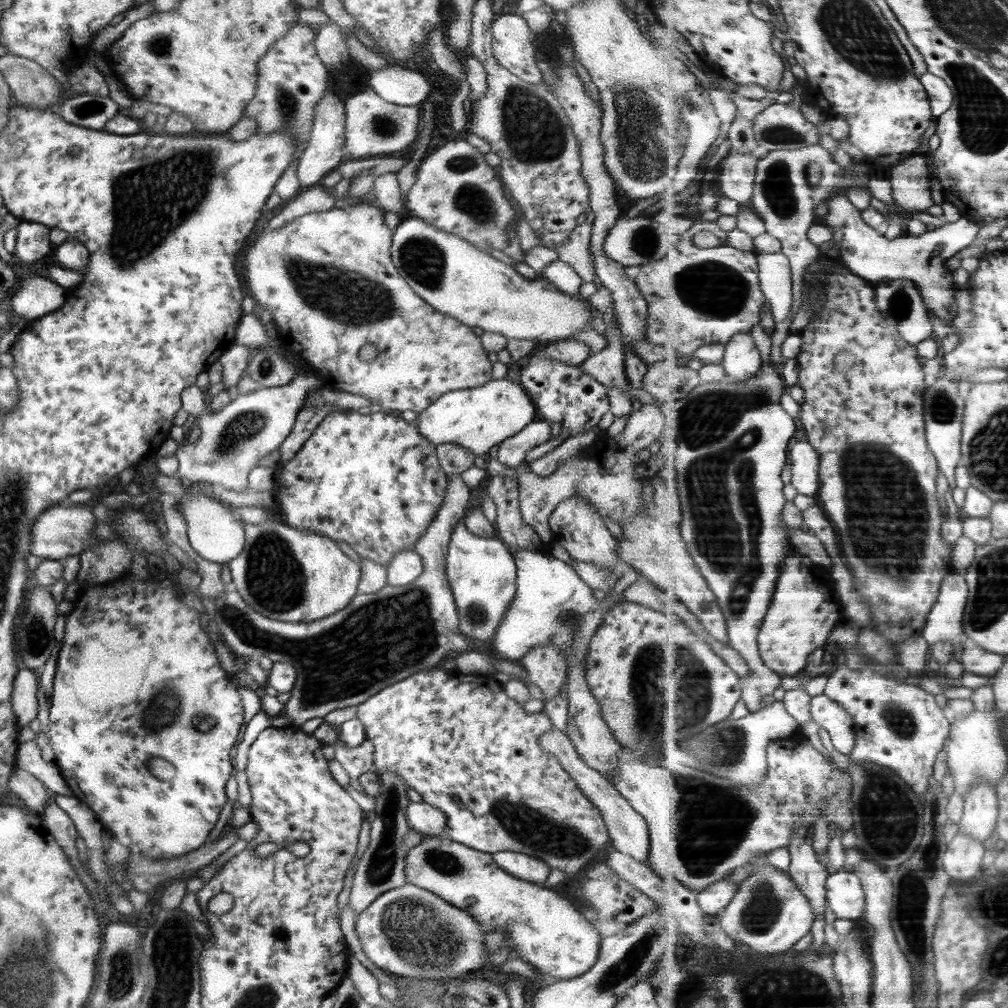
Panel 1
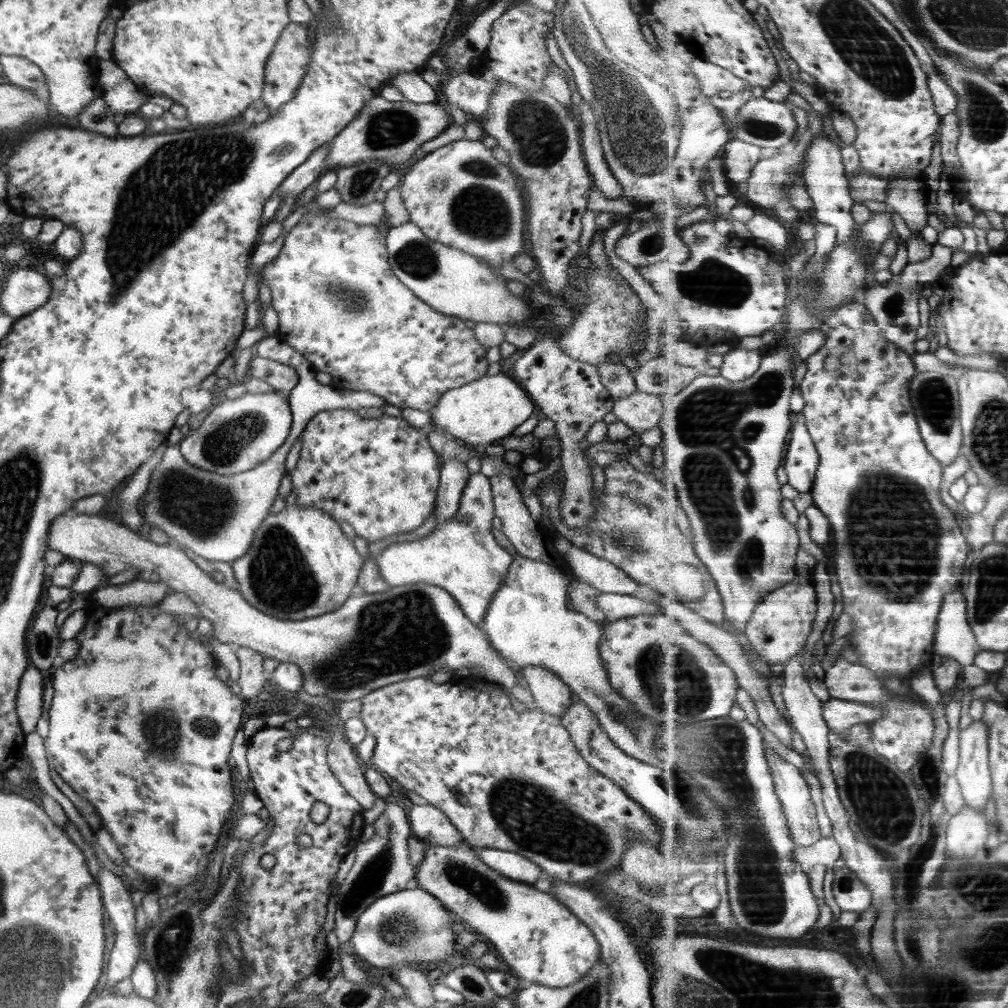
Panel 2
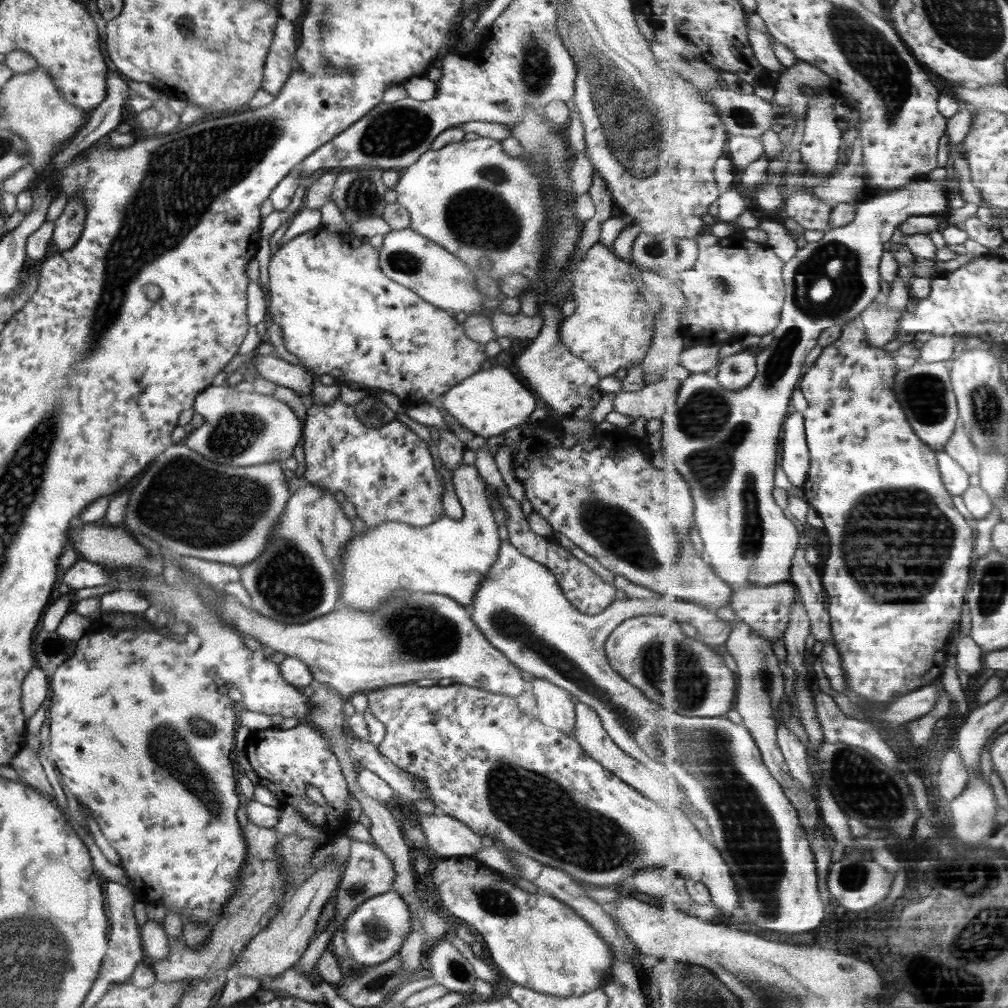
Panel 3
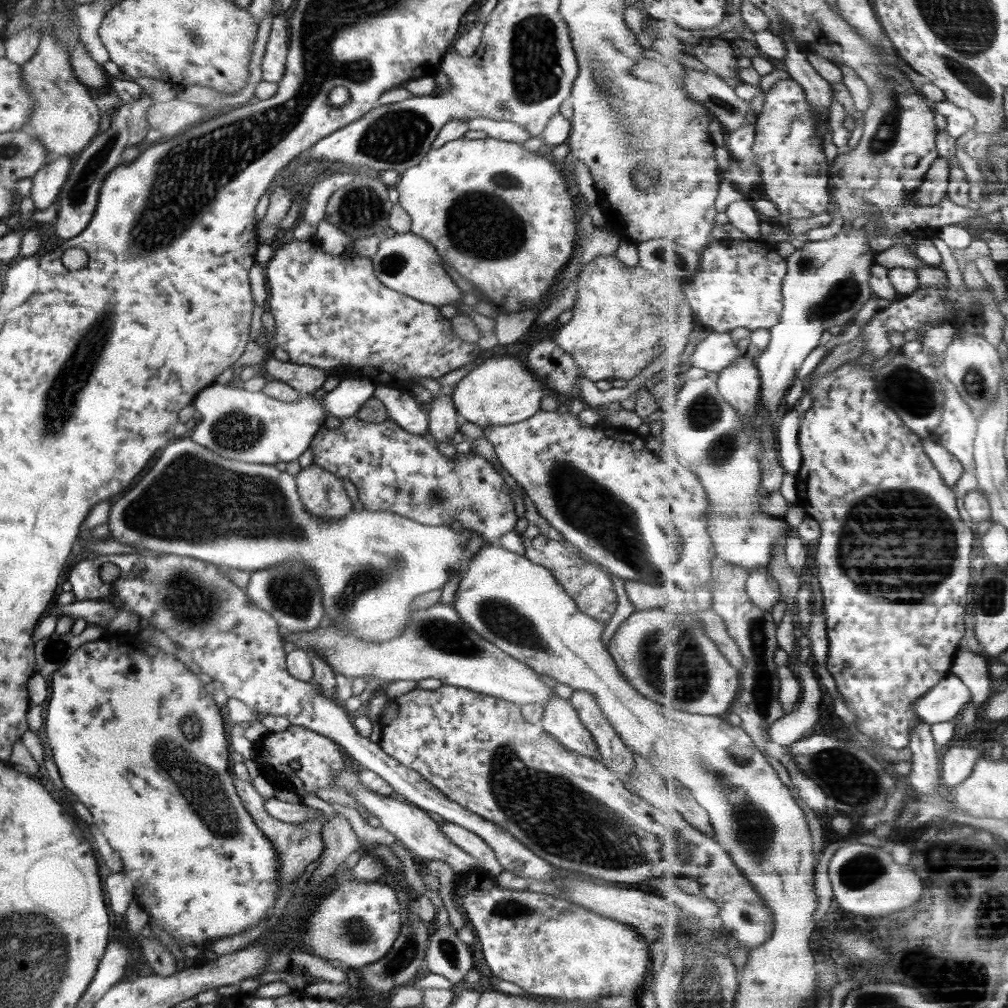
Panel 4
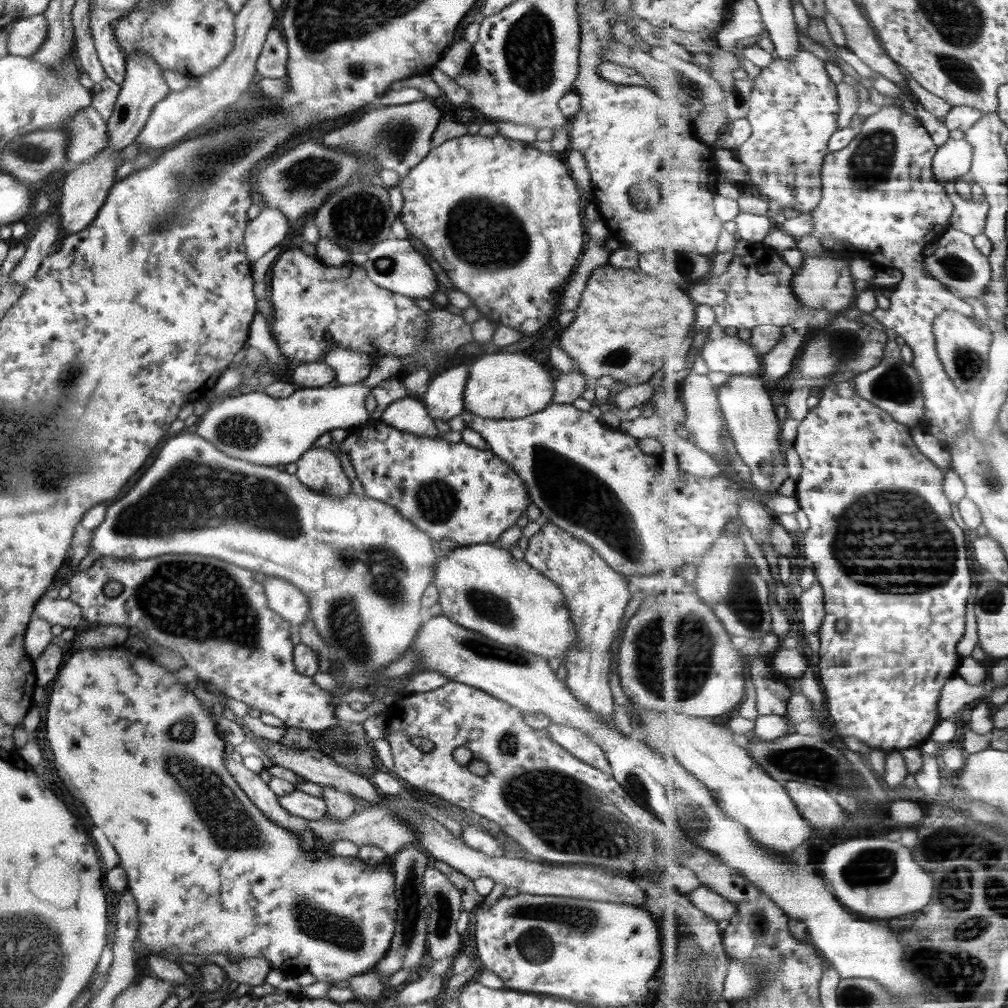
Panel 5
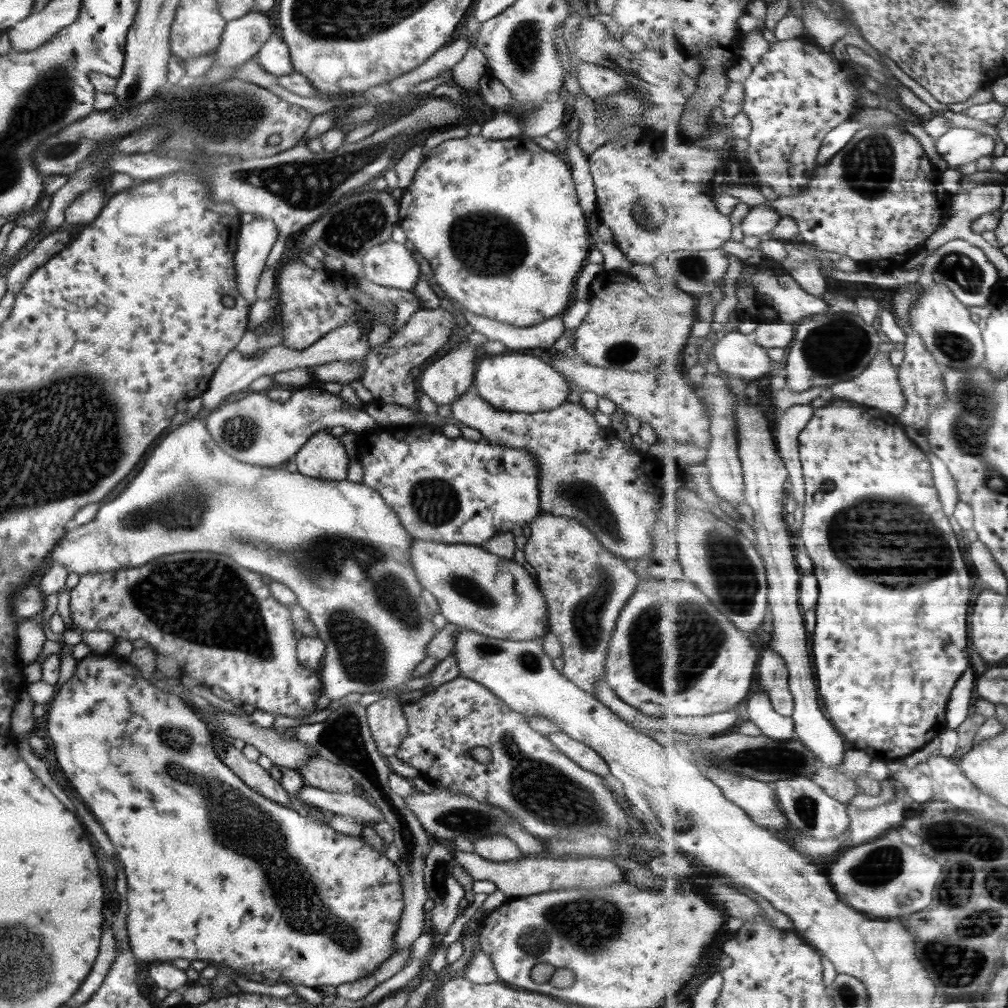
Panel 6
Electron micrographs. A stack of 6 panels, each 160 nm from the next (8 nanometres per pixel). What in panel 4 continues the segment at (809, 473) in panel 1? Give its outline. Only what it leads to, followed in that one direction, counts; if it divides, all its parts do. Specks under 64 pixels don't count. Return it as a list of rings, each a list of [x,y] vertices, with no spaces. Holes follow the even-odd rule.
[[[795,407],[785,415],[779,428],[780,461],[787,472],[796,476],[802,470],[805,459],[800,446],[803,416],[804,412]]]

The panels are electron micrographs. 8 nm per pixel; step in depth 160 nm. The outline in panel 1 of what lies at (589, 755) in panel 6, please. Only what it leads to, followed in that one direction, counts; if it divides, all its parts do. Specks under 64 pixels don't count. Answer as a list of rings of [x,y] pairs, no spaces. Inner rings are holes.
[[[550,644],[538,646],[524,655],[520,662],[530,682],[542,690],[544,703],[556,700],[565,690],[568,666],[558,648]]]

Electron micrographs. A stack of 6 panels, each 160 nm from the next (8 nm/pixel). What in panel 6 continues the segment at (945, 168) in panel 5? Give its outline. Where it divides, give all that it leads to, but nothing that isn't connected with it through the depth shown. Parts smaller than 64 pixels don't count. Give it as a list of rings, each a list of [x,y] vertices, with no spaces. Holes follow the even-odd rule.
[[[952,127],[936,140],[936,146],[950,169],[976,164],[980,158],[996,152],[994,137],[972,128]]]

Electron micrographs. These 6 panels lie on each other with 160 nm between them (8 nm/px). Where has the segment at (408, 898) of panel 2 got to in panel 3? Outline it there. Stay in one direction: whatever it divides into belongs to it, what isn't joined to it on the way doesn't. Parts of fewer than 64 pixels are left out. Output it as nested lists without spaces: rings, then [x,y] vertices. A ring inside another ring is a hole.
[[[388,891],[365,900],[343,922],[343,937],[348,954],[364,966],[374,966],[390,960],[401,949],[412,928],[412,914],[398,891]]]

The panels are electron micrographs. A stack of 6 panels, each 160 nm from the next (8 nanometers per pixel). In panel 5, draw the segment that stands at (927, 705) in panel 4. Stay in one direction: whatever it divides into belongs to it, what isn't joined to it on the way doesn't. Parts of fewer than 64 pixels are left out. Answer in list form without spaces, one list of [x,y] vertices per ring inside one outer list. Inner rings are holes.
[[[962,676],[950,680],[945,686],[945,690],[942,691],[941,700],[941,718],[948,720],[960,713],[968,703],[972,703],[977,699],[988,700],[992,696],[994,690],[996,690],[996,684],[990,677],[984,684],[976,686],[970,684]]]

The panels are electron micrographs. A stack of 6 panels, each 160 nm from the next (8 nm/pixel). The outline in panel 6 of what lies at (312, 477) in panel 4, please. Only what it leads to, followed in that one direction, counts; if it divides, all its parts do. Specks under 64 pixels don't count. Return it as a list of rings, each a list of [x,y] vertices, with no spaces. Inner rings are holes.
[[[328,428],[314,433],[294,455],[294,462],[297,464],[296,470],[304,476],[312,476],[324,480],[347,480],[349,458],[346,454],[346,449],[340,442],[340,438],[332,436]]]

